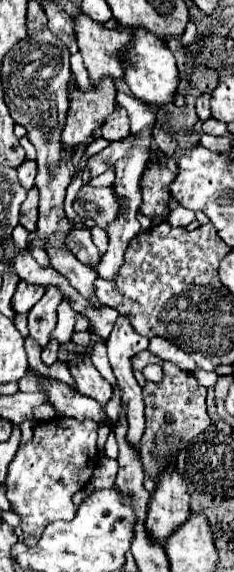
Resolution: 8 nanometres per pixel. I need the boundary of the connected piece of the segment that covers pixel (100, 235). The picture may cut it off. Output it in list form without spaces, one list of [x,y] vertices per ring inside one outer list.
[[[93,228],[93,230],[91,230],[91,236],[93,236],[93,242],[95,242],[97,250],[99,250],[99,256],[103,258],[103,254],[105,254],[105,250],[107,250],[107,238],[105,238],[105,232],[103,232],[101,228]]]

